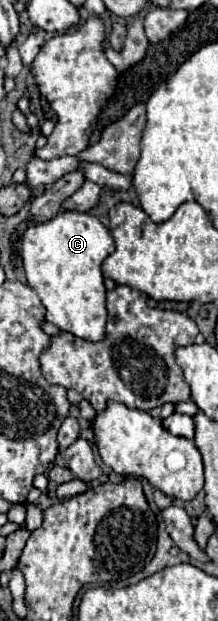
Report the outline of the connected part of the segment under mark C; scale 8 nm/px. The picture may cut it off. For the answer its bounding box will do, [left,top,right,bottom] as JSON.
[21,210,115,342]

